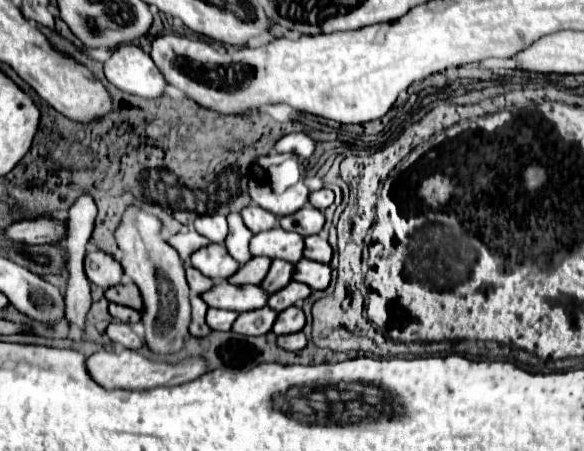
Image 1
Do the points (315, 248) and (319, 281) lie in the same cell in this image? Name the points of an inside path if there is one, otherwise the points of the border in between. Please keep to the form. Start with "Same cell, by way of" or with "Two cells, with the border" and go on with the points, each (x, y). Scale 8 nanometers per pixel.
Two cells, with the border (303, 258), (311, 259), (312, 261), (319, 261), (320, 263), (329, 264)

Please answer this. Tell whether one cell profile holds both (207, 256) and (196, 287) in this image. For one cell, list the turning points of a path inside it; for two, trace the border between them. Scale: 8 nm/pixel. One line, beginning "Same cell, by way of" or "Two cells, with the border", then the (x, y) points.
Two cells, with the border (189, 264), (191, 266), (194, 266), (198, 271), (200, 271), (202, 275), (210, 277), (210, 279), (213, 279), (217, 282)

